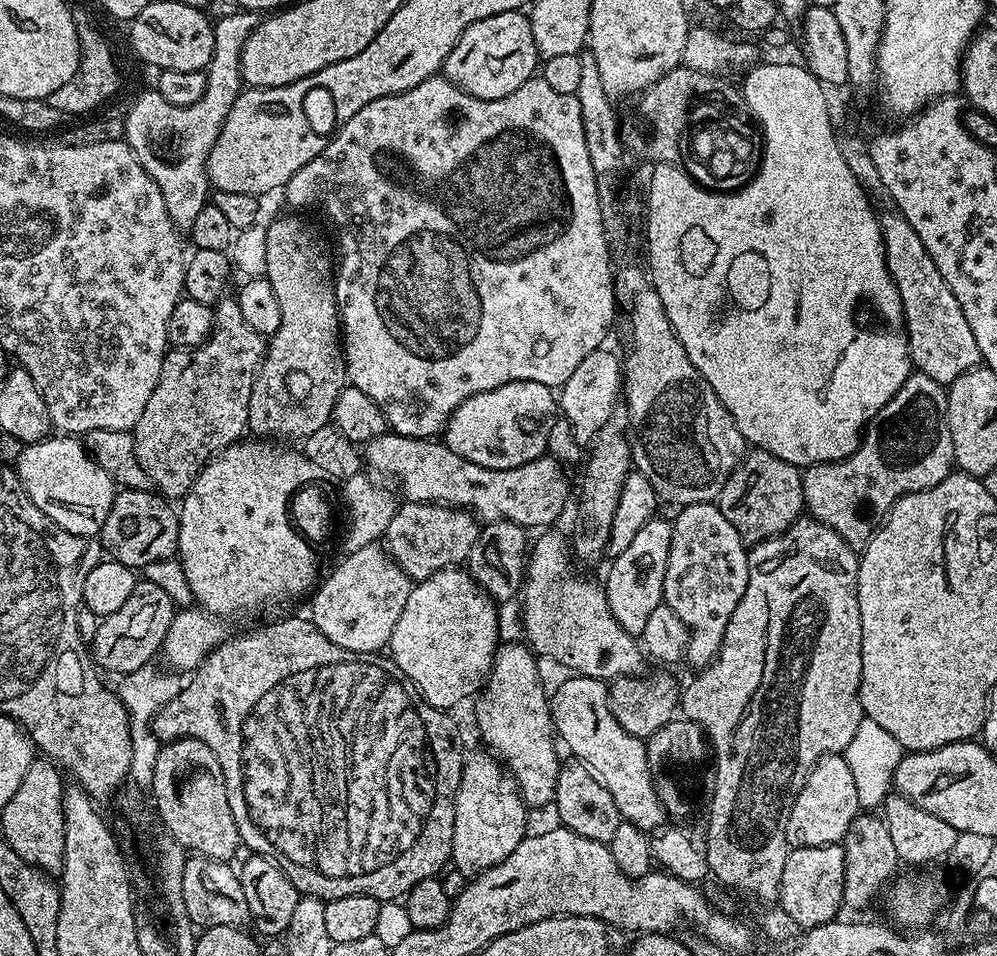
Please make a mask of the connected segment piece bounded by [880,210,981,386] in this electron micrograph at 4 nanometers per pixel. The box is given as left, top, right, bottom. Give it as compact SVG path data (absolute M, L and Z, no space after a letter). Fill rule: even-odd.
M889 212L889 216L880 216L880 229L884 235L888 273L896 283L904 307L902 328L908 341L908 354L915 371L947 386L981 363L978 342L970 330L970 322L966 322L966 314L962 314L962 306L958 306L958 298L954 298L950 286L946 286L946 278L942 278L938 266L934 266L934 258L930 258L926 246L922 246L922 238L914 234L914 226L899 212Z

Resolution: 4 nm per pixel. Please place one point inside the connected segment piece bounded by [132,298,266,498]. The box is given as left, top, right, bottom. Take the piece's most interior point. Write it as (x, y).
(200, 406)

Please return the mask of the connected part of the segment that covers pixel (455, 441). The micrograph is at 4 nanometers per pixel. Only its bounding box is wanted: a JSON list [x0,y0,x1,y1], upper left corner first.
[442,382,558,470]

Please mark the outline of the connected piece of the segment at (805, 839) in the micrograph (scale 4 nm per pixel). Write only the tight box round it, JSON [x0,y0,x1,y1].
[784,755,860,848]

